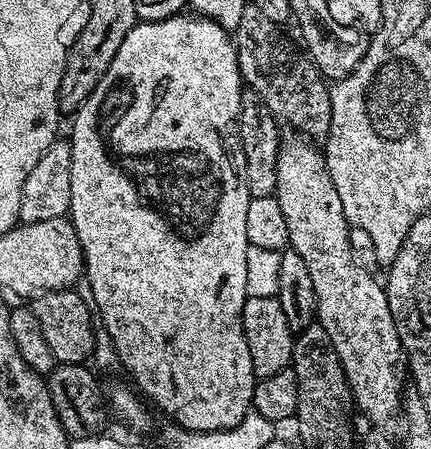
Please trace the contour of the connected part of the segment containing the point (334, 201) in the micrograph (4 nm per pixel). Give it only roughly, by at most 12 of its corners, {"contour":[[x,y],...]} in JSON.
{"contour":[[321,147],[278,148],[274,196],[372,422],[406,389],[390,295],[354,260]]}

